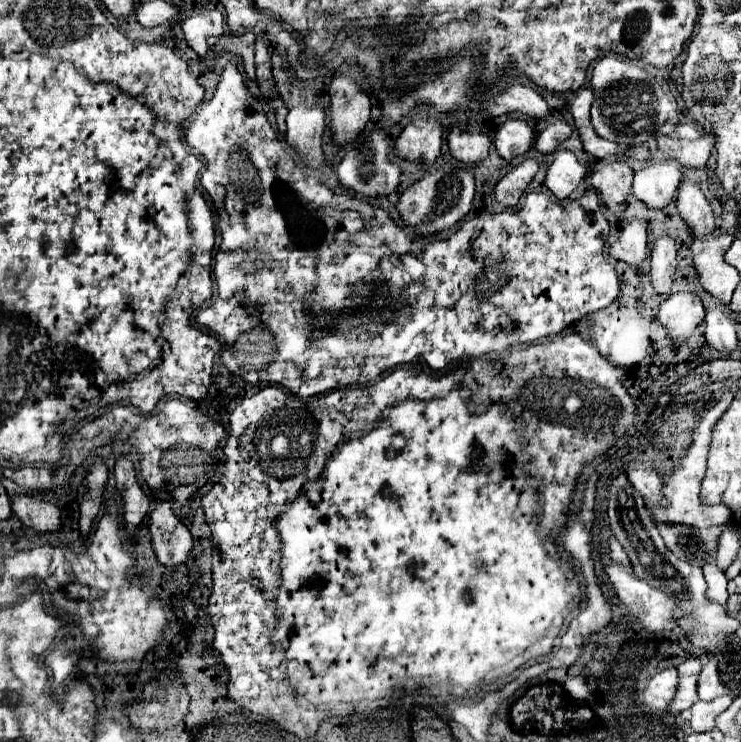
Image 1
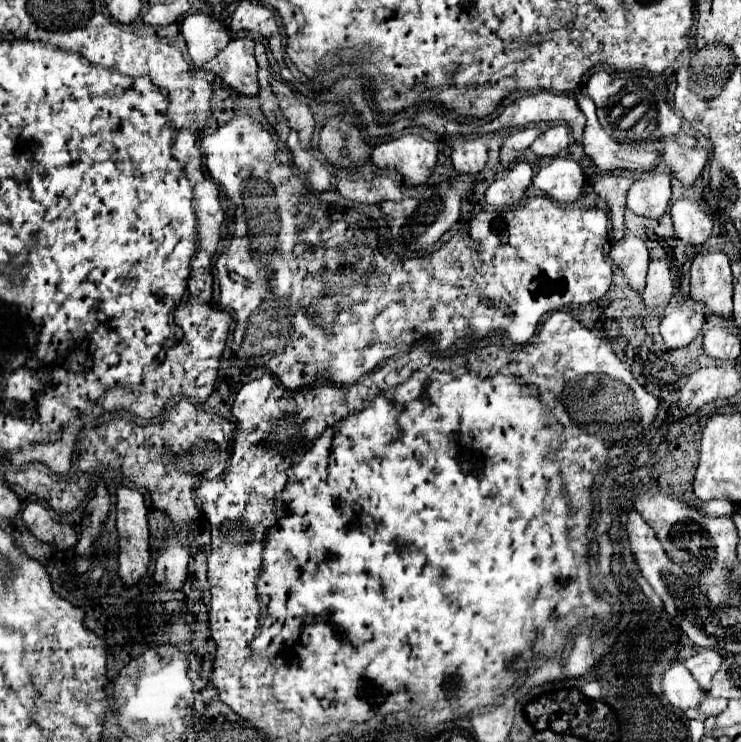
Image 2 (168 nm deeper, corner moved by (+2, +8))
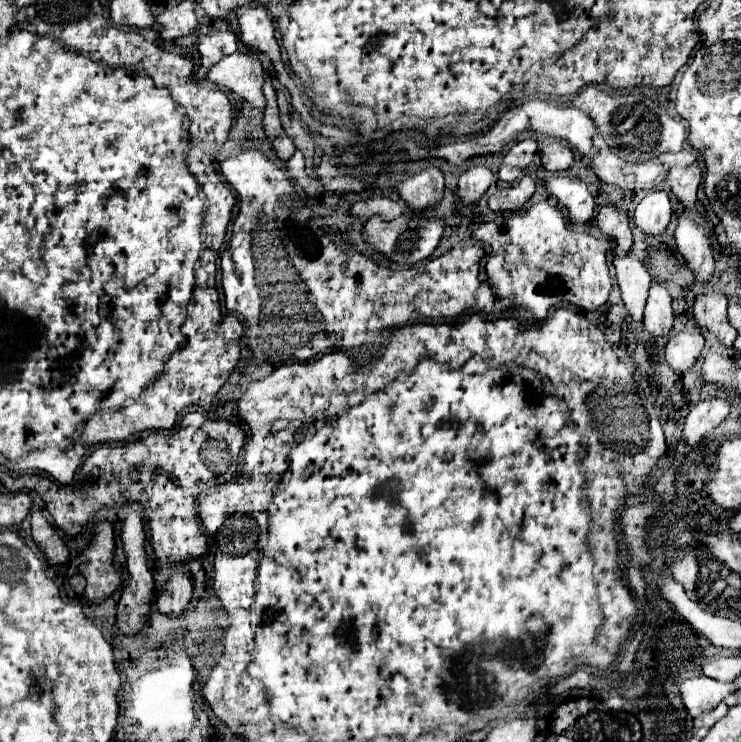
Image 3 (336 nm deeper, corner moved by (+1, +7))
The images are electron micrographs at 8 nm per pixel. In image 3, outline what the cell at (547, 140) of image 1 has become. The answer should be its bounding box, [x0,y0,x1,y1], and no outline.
[540,140,574,172]

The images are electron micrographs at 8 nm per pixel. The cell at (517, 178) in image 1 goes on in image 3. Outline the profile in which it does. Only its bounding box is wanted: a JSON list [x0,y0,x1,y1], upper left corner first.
[488,176,534,212]

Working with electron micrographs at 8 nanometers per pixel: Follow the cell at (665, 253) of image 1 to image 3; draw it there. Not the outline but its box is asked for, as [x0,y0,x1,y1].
[644,282,674,338]

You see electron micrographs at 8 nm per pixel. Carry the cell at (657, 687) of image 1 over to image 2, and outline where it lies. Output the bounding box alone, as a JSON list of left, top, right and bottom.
[661,663,703,711]

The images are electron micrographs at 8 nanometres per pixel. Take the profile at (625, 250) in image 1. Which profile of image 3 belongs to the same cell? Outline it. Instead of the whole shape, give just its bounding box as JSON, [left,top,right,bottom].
[614,254,652,322]

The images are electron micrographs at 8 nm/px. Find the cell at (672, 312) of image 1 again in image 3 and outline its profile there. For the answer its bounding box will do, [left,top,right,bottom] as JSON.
[666,318,704,372]

